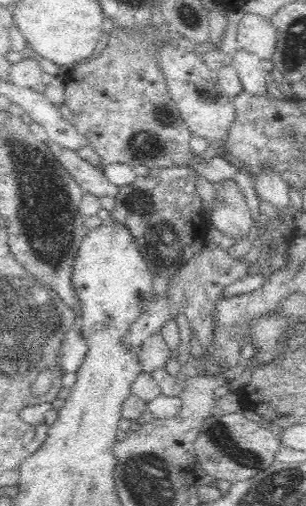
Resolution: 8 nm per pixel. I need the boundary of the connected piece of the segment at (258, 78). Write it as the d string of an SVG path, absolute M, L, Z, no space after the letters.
M237 49L231 54L230 64L236 70L246 93L253 96L268 95L267 85L270 77L267 76L266 70L263 68L261 58L243 49Z

